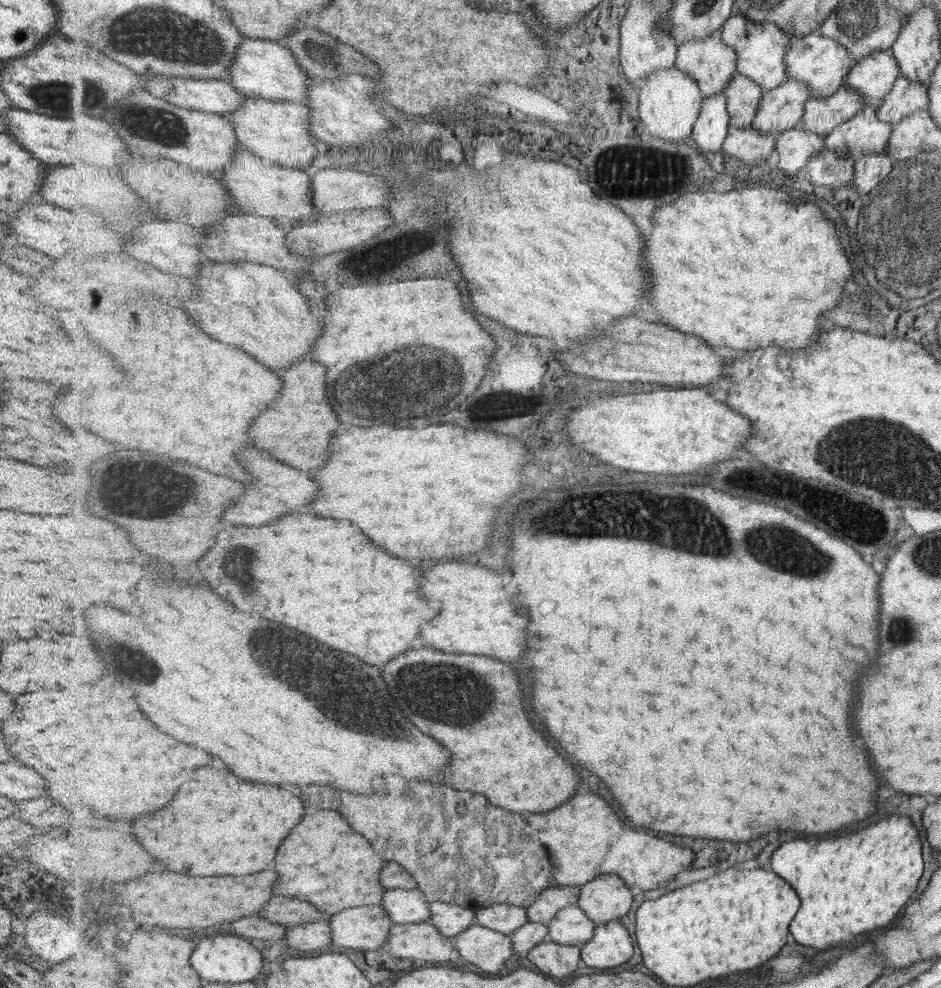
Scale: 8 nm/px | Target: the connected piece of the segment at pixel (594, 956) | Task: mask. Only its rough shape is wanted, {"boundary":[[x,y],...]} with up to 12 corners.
{"boundary":[[619,920],[596,927],[582,946],[591,968],[633,958],[635,940]]}

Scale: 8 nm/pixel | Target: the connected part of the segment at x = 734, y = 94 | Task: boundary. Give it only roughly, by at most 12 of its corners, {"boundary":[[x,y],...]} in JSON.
{"boundary":[[736,73],[725,90],[731,126],[749,129],[764,88]]}

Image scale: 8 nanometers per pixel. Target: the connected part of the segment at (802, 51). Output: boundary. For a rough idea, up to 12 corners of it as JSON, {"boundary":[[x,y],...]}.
{"boundary":[[820,33],[795,38],[787,80],[814,98],[836,94],[856,65],[850,50]]}

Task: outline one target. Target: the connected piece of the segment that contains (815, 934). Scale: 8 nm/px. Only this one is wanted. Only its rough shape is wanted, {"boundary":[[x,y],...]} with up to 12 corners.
{"boundary":[[911,818],[785,842],[797,942],[833,948],[897,920],[923,856]]}

